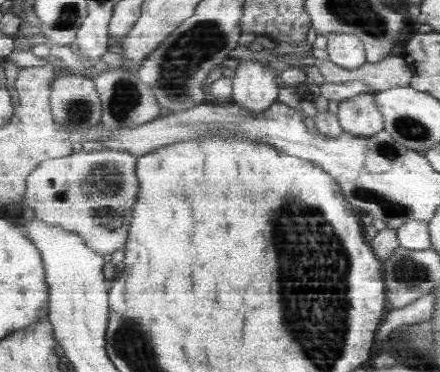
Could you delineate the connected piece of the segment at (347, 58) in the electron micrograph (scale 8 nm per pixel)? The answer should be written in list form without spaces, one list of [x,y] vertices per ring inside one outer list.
[[[331,33],[328,37],[328,56],[338,66],[359,69],[368,62],[363,41],[355,35]]]

